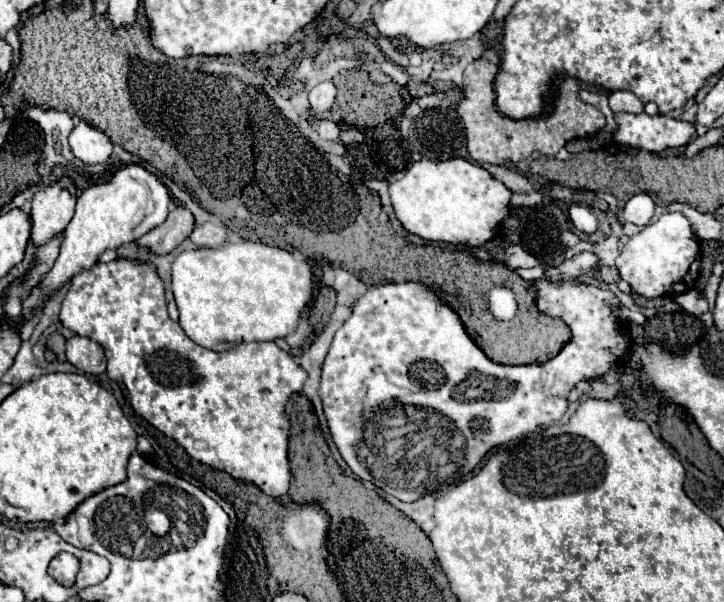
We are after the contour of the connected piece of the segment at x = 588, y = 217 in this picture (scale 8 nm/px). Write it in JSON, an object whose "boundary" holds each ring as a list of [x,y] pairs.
{"boundary":[[[571,204],[569,206],[569,220],[573,222],[573,226],[579,230],[579,232],[593,232],[593,222],[597,222],[595,214],[591,212],[591,208],[587,206],[581,206],[581,204]]]}

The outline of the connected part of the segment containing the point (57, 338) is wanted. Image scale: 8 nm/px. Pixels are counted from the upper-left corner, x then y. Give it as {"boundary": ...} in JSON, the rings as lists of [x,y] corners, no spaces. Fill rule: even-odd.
{"boundary":[[[59,332],[49,334],[49,338],[47,338],[47,348],[55,352],[55,356],[57,356],[59,362],[65,362],[65,338],[63,338]]]}

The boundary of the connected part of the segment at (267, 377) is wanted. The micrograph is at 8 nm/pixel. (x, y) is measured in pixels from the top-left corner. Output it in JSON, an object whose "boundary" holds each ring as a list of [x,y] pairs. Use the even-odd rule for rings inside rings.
{"boundary":[[[123,258],[107,264],[99,262],[73,276],[59,318],[65,328],[101,344],[107,356],[107,376],[127,386],[133,410],[183,446],[191,458],[223,470],[237,480],[253,482],[275,500],[287,498],[291,482],[287,438],[291,424],[285,414],[285,404],[293,392],[301,392],[307,378],[307,372],[289,352],[281,350],[275,342],[245,342],[227,352],[213,352],[195,344],[177,322],[171,322],[163,282],[155,268]]]}

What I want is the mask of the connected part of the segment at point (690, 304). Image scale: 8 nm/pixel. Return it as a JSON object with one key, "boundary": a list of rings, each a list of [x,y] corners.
{"boundary":[[[687,290],[687,292],[679,294],[679,296],[675,296],[673,300],[675,300],[685,312],[695,314],[695,316],[699,316],[699,314],[703,314],[703,312],[707,310],[707,298],[705,298],[705,294],[699,294],[697,290]]]}

